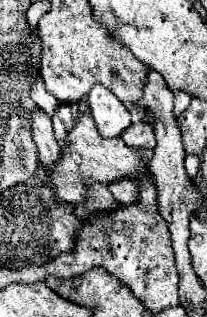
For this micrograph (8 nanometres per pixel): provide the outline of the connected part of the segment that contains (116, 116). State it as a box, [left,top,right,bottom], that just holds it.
[87,84,131,138]

